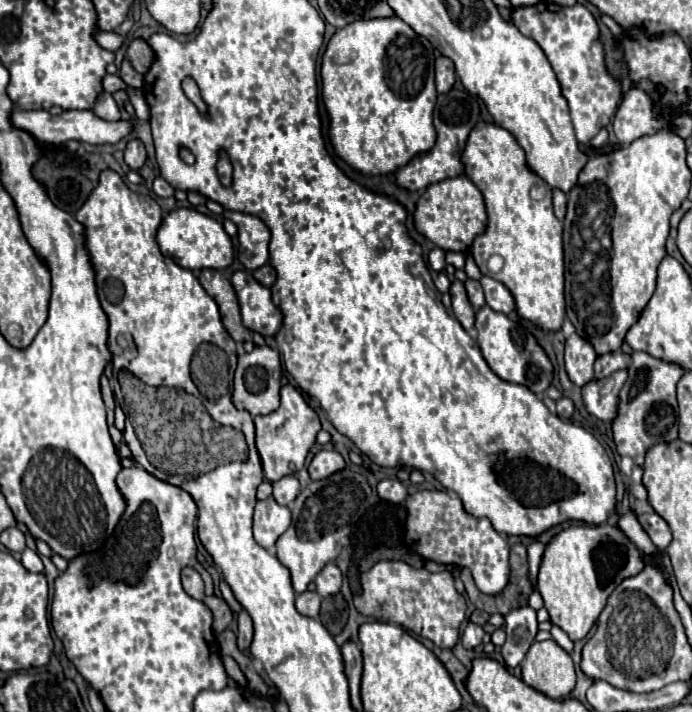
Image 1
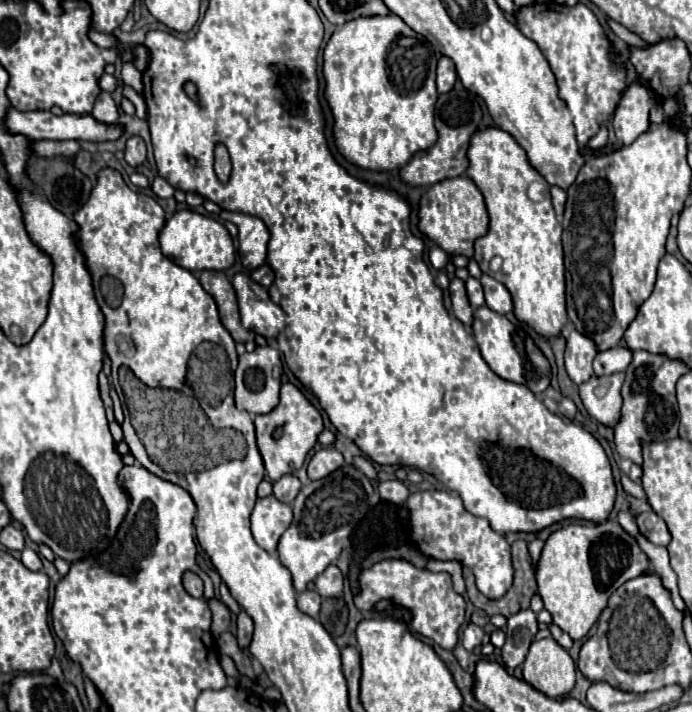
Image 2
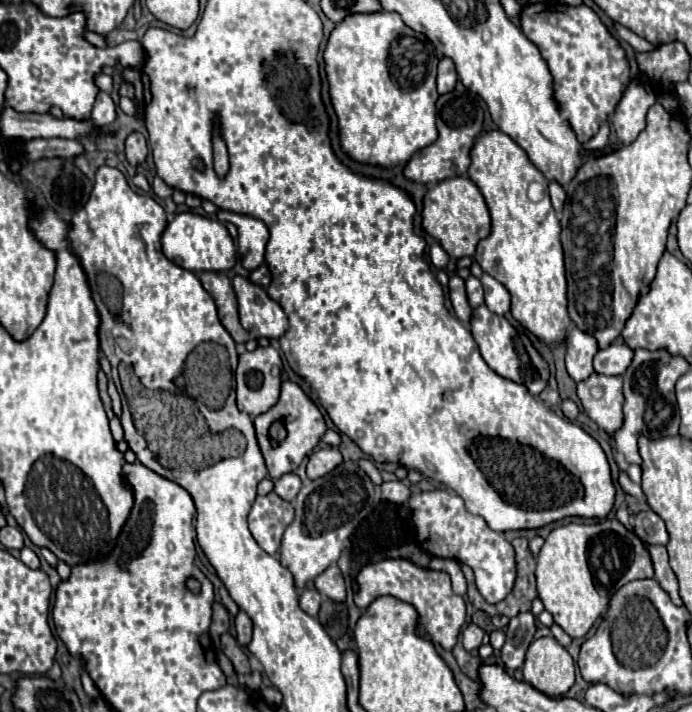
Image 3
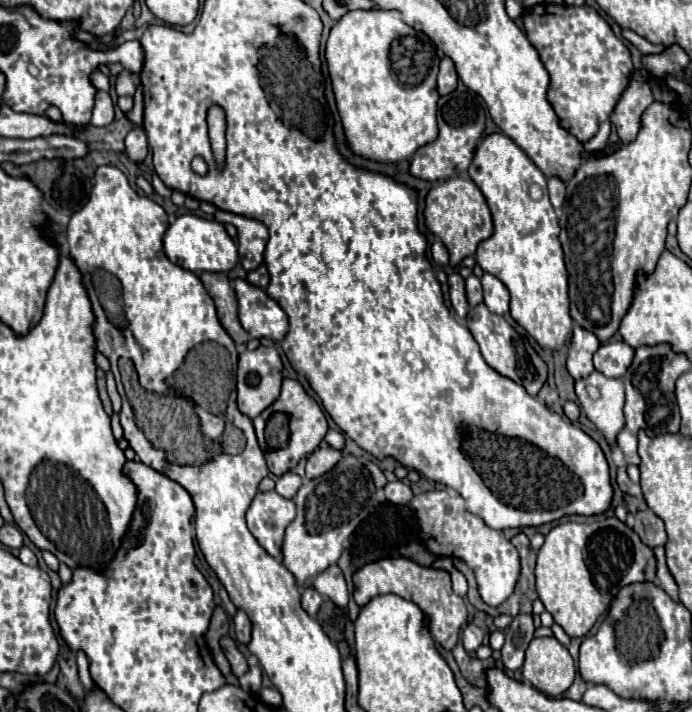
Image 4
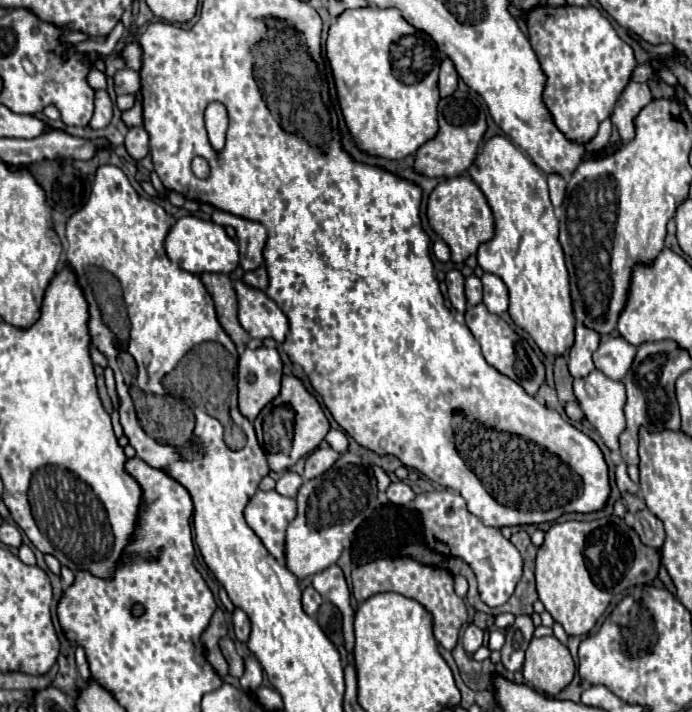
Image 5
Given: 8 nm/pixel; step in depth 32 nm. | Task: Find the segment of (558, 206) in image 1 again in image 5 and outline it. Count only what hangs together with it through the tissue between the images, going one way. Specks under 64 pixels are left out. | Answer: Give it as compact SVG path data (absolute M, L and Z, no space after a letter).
M550 174L548 176L548 188L550 188L550 200L554 206L560 206L564 200L564 190L566 190L566 180L560 174Z

